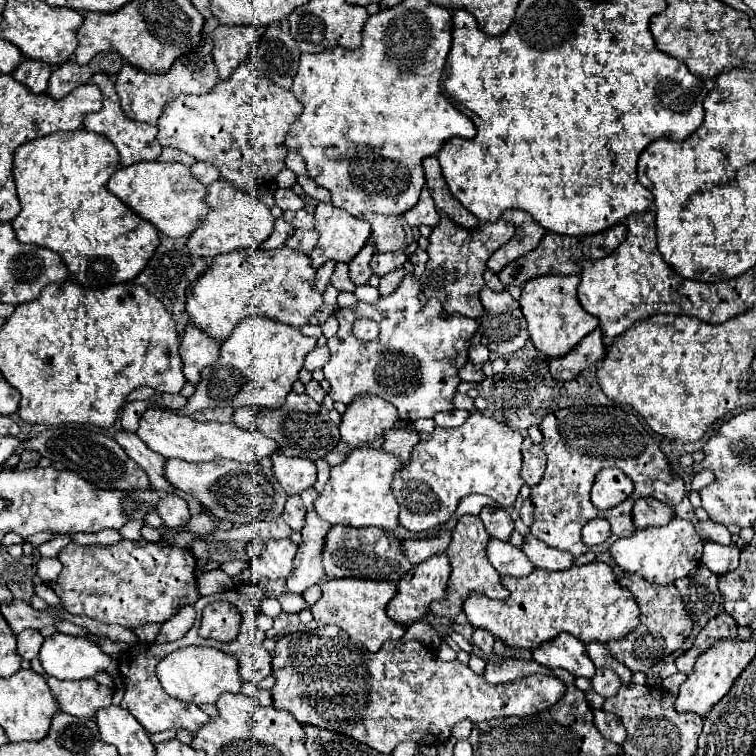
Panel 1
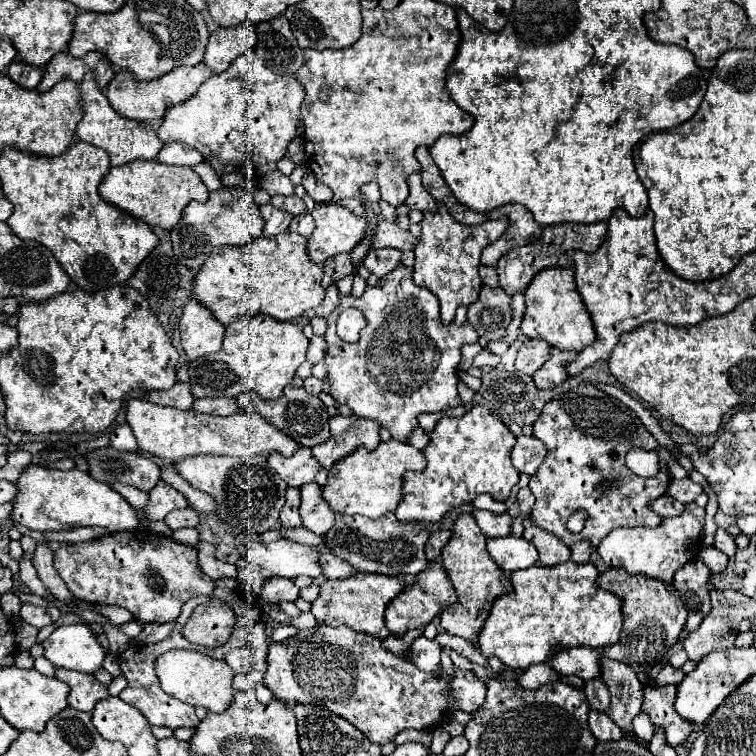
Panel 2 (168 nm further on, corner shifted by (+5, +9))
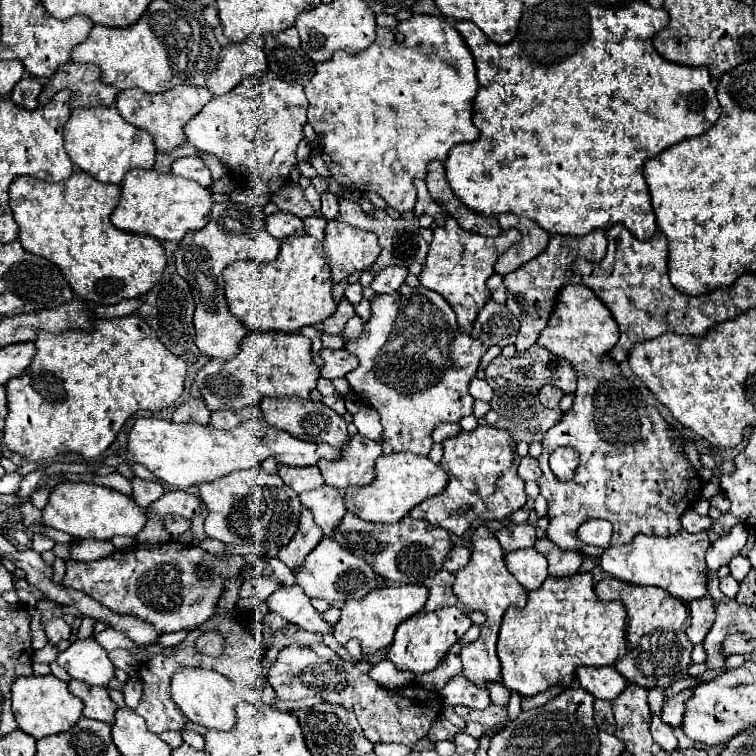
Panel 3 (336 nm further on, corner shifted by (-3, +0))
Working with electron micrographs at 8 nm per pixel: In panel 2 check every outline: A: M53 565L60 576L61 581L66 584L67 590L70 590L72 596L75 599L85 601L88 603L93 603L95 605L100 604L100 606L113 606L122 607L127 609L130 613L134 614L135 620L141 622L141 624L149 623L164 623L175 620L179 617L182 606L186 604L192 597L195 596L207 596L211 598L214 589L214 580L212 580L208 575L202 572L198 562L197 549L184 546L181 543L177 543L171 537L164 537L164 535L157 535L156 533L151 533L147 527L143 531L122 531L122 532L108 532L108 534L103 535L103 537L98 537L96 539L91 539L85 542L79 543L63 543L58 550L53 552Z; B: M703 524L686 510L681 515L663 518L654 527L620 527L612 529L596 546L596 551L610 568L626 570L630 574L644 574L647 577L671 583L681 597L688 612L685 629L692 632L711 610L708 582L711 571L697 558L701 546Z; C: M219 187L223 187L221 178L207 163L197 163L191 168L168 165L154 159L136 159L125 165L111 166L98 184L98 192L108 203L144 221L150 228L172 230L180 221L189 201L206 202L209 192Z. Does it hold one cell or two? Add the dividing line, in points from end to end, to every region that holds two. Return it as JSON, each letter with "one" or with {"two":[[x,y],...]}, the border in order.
{"A":"one","B":{"two":[[696,558],[694,557],[682,565],[672,575],[671,582]]},"C":{"two":[[192,168],[201,180],[208,192]]}}

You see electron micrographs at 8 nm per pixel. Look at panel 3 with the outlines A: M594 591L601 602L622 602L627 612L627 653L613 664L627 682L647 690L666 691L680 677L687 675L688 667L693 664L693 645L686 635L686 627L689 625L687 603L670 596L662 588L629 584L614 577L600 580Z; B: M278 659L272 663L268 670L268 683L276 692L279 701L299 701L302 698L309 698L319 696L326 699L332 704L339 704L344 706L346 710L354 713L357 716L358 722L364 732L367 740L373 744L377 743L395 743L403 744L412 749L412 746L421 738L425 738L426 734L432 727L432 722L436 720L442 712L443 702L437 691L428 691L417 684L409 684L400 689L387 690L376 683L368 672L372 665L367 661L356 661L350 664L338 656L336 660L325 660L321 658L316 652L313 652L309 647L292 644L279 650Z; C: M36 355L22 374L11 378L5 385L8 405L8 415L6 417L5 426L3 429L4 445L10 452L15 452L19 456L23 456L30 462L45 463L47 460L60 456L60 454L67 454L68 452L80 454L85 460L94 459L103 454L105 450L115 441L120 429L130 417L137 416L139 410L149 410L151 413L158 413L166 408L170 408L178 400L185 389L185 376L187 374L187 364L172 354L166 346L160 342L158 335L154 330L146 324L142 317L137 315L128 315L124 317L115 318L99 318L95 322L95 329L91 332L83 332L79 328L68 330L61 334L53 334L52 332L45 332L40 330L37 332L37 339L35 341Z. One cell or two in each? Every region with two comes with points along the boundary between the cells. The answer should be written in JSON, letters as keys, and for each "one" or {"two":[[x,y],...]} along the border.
{"A":"one","B":"one","C":"one"}

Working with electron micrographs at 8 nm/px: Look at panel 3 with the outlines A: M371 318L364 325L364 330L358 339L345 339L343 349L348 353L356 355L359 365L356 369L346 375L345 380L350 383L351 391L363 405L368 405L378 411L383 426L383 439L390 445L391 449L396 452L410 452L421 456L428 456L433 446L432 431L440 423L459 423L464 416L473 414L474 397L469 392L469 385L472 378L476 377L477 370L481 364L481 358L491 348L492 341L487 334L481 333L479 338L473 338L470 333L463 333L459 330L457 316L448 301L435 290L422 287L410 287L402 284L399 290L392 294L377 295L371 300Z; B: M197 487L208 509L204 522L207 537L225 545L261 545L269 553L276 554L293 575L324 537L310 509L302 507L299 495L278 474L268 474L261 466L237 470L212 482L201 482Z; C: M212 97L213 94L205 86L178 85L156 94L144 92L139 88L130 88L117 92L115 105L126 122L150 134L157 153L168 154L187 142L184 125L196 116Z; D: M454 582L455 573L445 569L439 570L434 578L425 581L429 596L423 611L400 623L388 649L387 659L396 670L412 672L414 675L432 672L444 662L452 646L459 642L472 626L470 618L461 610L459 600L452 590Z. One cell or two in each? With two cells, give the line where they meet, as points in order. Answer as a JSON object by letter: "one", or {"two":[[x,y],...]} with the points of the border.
{"A":"one","B":{"two":[[303,507],[298,517],[298,529],[276,554]]},"C":"one","D":{"two":[[459,606],[450,605],[440,607],[431,612],[423,611]]}}

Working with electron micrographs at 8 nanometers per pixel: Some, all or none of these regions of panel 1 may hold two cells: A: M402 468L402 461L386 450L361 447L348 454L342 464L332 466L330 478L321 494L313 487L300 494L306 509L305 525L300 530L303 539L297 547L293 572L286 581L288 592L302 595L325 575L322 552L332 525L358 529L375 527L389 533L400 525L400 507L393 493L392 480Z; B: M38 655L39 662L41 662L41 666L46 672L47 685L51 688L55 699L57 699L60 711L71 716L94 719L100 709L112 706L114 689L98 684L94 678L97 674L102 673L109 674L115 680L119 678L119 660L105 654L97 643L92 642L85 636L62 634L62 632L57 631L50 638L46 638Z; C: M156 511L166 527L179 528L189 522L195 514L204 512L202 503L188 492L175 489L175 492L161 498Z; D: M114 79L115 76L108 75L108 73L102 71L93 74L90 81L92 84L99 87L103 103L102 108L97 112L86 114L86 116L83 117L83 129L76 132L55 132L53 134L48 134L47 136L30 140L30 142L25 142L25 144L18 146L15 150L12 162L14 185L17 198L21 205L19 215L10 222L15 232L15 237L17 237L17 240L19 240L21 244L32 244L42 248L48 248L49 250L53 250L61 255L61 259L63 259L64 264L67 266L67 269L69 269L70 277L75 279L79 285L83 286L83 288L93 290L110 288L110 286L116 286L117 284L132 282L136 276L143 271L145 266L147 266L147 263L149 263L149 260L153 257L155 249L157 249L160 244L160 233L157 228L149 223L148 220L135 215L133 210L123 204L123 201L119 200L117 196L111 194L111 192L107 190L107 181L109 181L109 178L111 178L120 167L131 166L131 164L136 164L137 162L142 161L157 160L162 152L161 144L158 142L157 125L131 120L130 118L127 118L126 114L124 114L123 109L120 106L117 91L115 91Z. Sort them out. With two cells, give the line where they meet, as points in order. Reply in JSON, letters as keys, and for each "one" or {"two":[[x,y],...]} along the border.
{"A":{"two":[[320,494],[313,503],[315,512],[331,525]]},"B":{"two":[[46,676],[74,680],[93,679]]},"C":{"two":[[170,493],[180,496],[186,502],[188,512],[192,516]]},"D":{"two":[[83,129],[104,135],[117,151],[120,166]]}}

